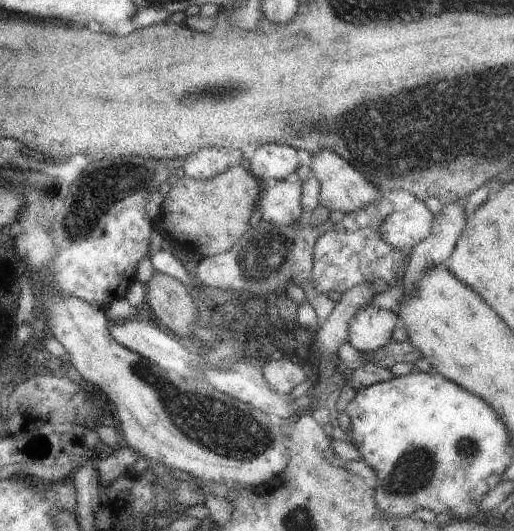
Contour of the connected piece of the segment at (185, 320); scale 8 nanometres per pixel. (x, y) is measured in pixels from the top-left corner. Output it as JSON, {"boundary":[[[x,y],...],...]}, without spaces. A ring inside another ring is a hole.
{"boundary":[[[155,270],[144,284],[144,292],[143,306],[149,306],[152,309],[157,325],[180,339],[186,339],[192,333],[190,327],[192,327],[192,323],[195,323],[197,313],[193,292],[174,277]]]}

